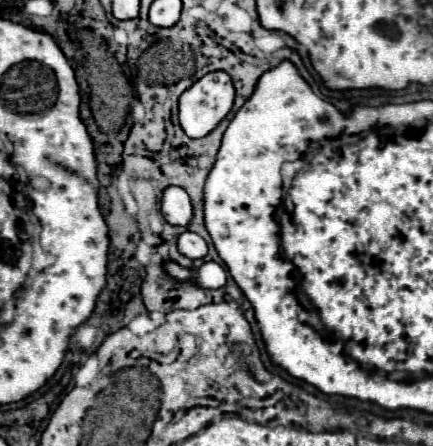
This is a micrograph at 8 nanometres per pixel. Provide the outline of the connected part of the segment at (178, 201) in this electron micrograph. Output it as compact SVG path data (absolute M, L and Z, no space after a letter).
M168 186L162 196L162 216L172 226L188 226L192 220L192 204L186 190L180 186Z

